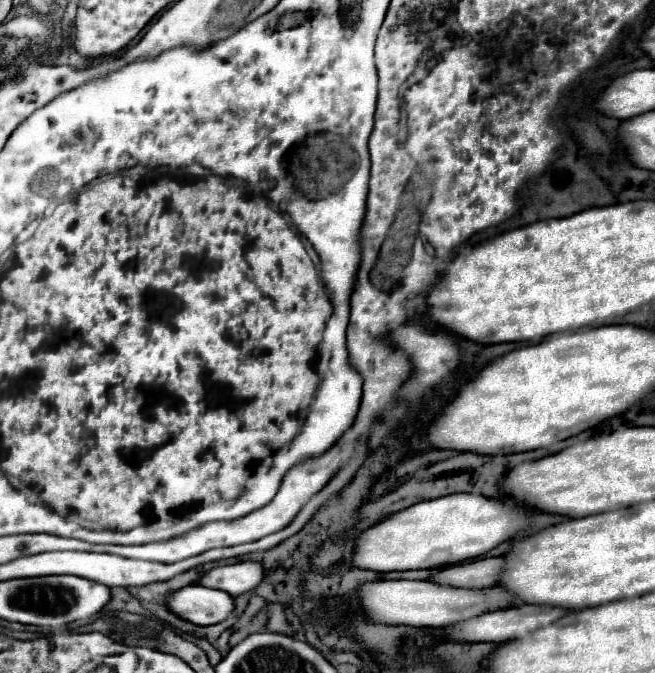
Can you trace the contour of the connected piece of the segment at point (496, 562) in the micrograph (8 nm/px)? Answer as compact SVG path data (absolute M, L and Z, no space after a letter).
M483 558L465 564L455 564L437 570L429 580L437 584L449 584L453 588L489 588L495 584L501 564L501 558Z

